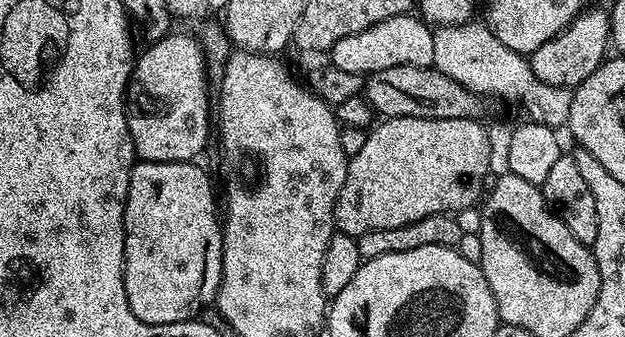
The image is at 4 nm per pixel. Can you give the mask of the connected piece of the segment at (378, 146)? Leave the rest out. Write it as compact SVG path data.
M395 117L378 122L366 134L363 149L359 149L359 153L349 159L347 177L335 201L333 222L336 230L340 234L356 237L371 229L399 229L399 225L411 225L411 221L419 221L428 215L458 213L457 211L471 206L473 202L476 204L482 198L485 178L490 178L491 175L489 132L477 122L476 118L423 117Z

